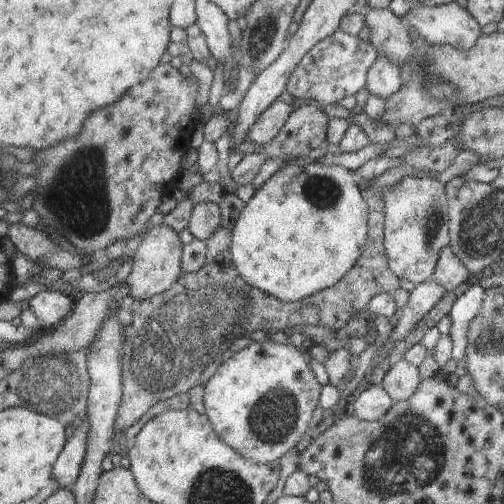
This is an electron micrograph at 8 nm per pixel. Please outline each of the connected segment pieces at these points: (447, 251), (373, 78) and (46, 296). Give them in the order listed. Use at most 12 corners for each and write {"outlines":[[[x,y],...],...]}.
{"outlines":[[[449,247],[437,260],[432,279],[453,291],[470,272]],[[380,54],[367,73],[366,88],[386,98],[402,86],[398,64]],[[46,290],[31,300],[45,331],[73,313],[73,296]]]}

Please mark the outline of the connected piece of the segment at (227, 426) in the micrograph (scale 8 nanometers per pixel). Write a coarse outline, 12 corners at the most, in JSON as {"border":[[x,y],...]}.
{"border":[[250,342],[203,386],[244,458],[279,461],[312,427],[310,351]]}

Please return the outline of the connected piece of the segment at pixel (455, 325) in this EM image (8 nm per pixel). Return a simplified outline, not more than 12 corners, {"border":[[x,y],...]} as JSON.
{"border":[[471,285],[452,306],[451,359],[466,358],[466,332],[484,301],[485,289]]}

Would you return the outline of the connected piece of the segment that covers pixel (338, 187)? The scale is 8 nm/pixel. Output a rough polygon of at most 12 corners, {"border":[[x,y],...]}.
{"border":[[285,166],[245,204],[230,253],[298,301],[368,247],[355,172]]}

